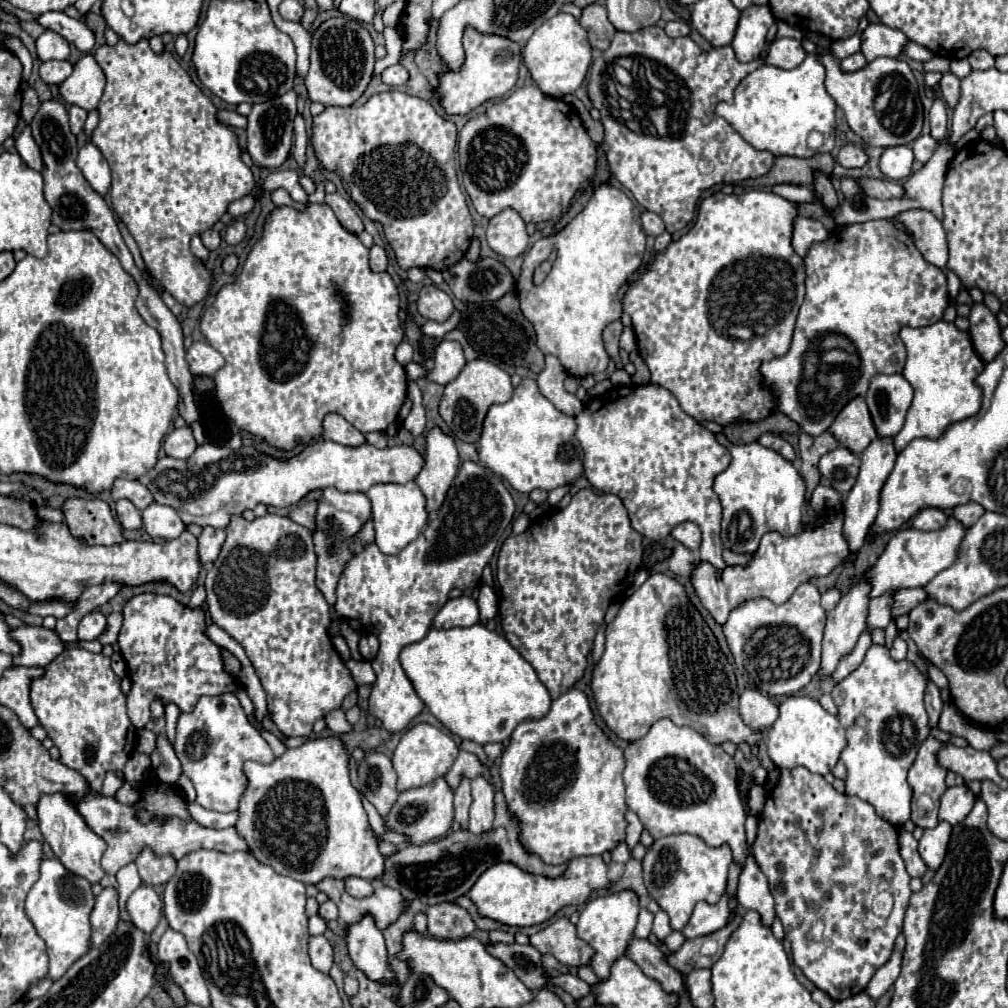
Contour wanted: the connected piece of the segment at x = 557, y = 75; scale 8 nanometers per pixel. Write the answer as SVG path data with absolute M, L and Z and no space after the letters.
M559 12L533 32L523 48L523 60L543 94L573 94L583 84L591 66L591 44L587 40L587 30L577 20L573 20L571 14Z

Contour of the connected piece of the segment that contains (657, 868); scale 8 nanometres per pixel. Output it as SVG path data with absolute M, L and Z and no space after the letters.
M671 834L653 840L643 858L643 878L649 896L665 910L671 918L671 928L681 930L695 908L697 902L717 904L725 892L727 868L731 864L731 848L727 844L711 848L703 838L693 834Z

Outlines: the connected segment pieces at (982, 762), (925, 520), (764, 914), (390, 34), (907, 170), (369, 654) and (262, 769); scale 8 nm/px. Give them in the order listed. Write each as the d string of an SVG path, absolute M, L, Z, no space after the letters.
M947 744L939 752L939 764L945 766L947 770L957 772L965 782L993 780L995 784L999 784L999 788L1007 786L1007 780L999 776L997 762L993 760L993 756L989 752L981 752L971 746L957 748L953 744Z
M925 508L913 518L913 526L917 530L939 530L939 528L945 528L947 520L949 520L949 516L943 510Z
M747 854L743 870L739 874L739 886L737 886L737 898L739 906L745 910L757 910L761 914L763 924L771 926L775 918L773 908L773 896L767 884L767 878L763 876L759 864L755 864L755 858Z
M385 27L382 34L385 38L387 56L383 60L375 62L375 74L381 74L387 66L399 62L403 43L402 37L396 32L395 28Z
M893 146L887 148L881 156L879 168L891 180L905 180L911 176L913 166L913 150L909 146Z
M366 633L361 637L361 642L359 642L359 652L365 660L373 660L375 654L379 650L379 641L374 634Z
M325 736L325 738L313 738L313 740L307 740L305 744L301 744L299 748L291 748L287 750L283 756L275 758L271 764L259 764L259 762L247 762L245 764L245 776L249 778L249 786L247 786L247 792L243 794L241 798L241 804L239 804L239 820L235 824L235 828L239 830L239 834L247 840L249 848L251 848L251 854L263 862L263 864L269 864L277 874L283 874L283 876L289 876L289 878L295 878L299 882L305 882L305 884L317 884L319 880L331 876L331 878L347 878L347 876L359 876L359 878L365 878L365 880L375 880L383 874L383 854L379 852L377 848L377 838L375 834L371 832L371 826L369 826L369 820L367 820L367 812L363 808L363 802L361 802L361 792L351 784L351 770L349 770L349 752L347 752L347 746L345 742L339 738L339 736Z

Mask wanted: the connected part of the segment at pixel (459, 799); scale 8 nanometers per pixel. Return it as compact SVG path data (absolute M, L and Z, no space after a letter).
M463 778L463 782L455 790L455 820L461 824L463 830L467 830L469 806L471 806L471 788L469 788L469 780Z

